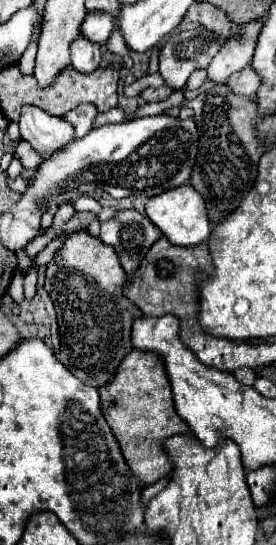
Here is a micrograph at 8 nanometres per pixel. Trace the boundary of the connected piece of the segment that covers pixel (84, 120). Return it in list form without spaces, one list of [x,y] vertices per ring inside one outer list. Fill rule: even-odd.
[[[79,106],[77,110],[71,110],[67,112],[63,118],[69,120],[69,124],[73,124],[75,128],[75,138],[83,138],[89,130],[91,130],[91,124],[93,124],[93,118],[97,116],[97,110],[95,106]]]

